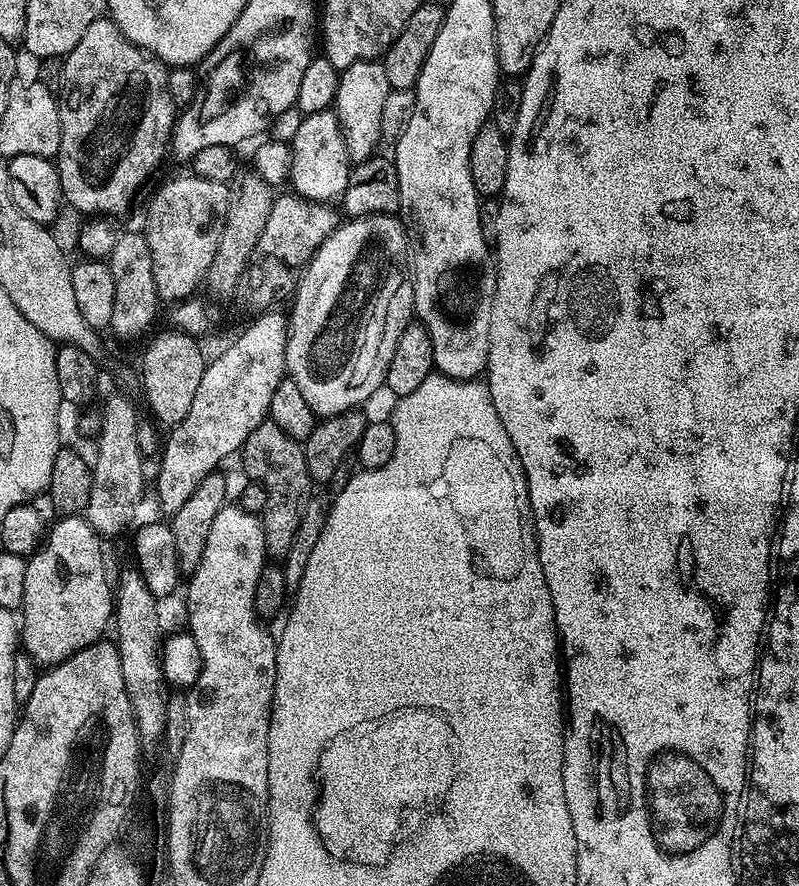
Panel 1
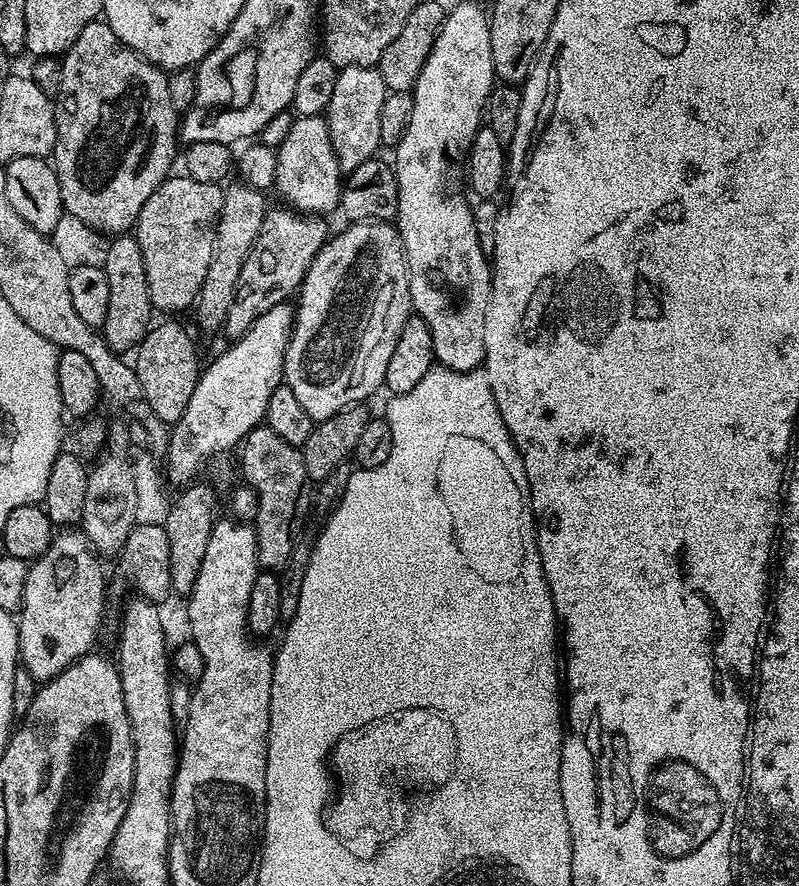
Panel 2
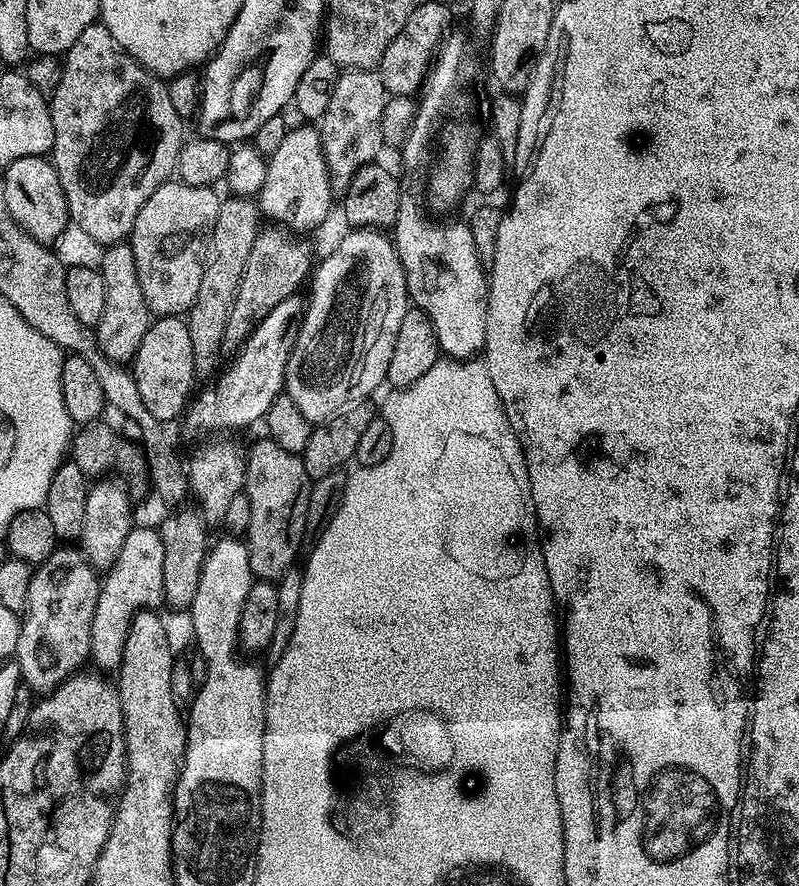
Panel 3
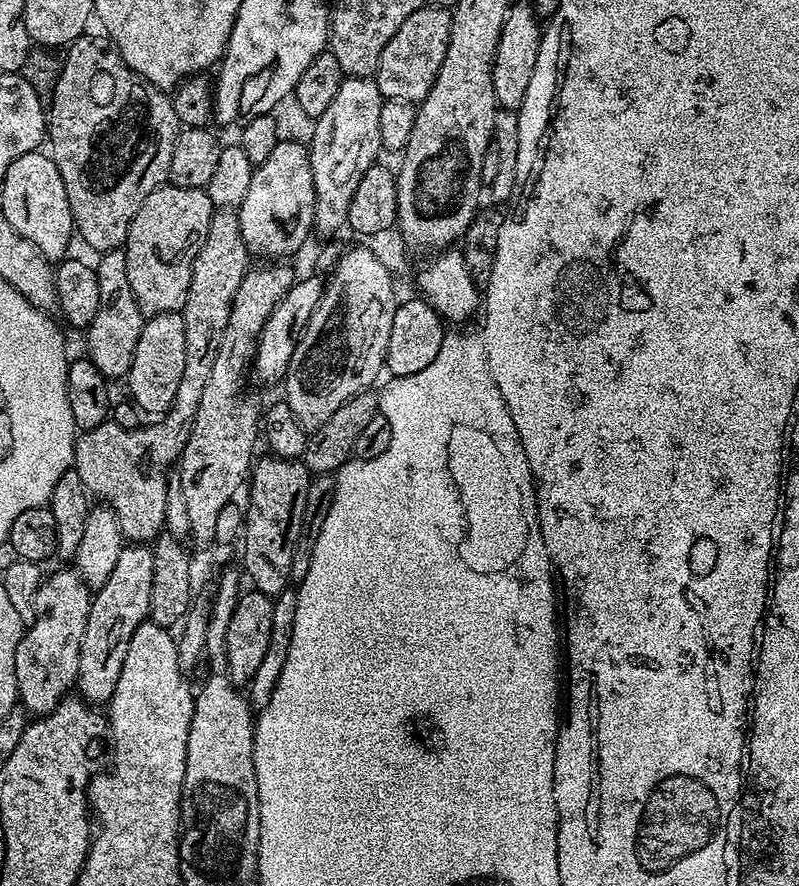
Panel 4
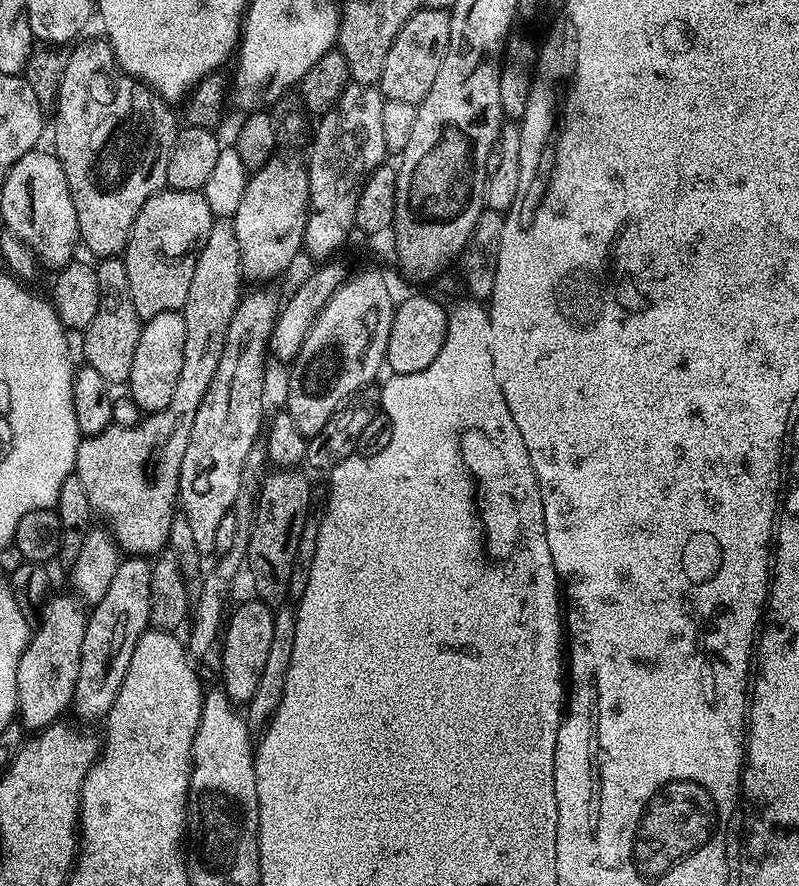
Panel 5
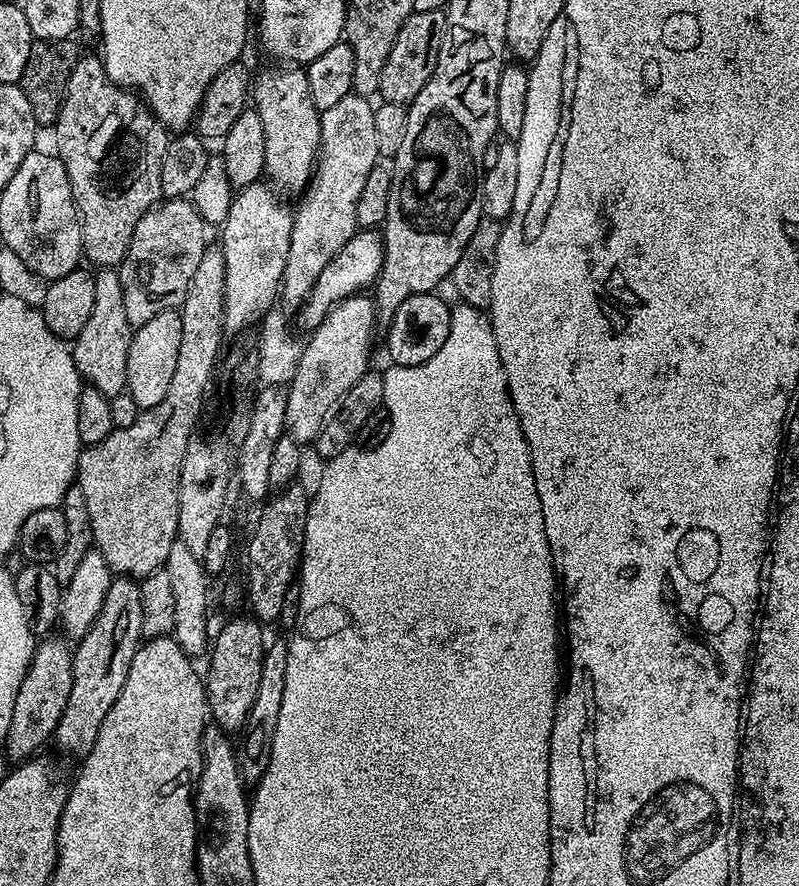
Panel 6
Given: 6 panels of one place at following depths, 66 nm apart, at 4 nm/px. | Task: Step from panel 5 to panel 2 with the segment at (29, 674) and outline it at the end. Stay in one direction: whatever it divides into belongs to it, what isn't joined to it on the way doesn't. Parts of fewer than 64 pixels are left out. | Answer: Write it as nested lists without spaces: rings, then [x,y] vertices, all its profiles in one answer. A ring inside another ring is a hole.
[[[60,530],[53,535],[50,546],[37,559],[31,561],[26,574],[24,605],[18,613],[20,629],[19,663],[37,682],[52,680],[69,668],[75,660],[93,651],[96,631],[104,620],[104,572],[100,569],[97,553],[80,530]]]

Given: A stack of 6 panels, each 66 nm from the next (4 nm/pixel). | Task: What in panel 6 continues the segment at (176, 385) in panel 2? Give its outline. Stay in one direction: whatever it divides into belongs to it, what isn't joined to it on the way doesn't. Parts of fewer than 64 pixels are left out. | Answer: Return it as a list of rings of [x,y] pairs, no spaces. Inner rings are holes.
[[[179,311],[154,314],[150,322],[135,329],[130,342],[130,354],[126,354],[126,391],[142,410],[158,406],[174,382],[174,370],[178,363],[178,350],[182,347],[182,318]]]

